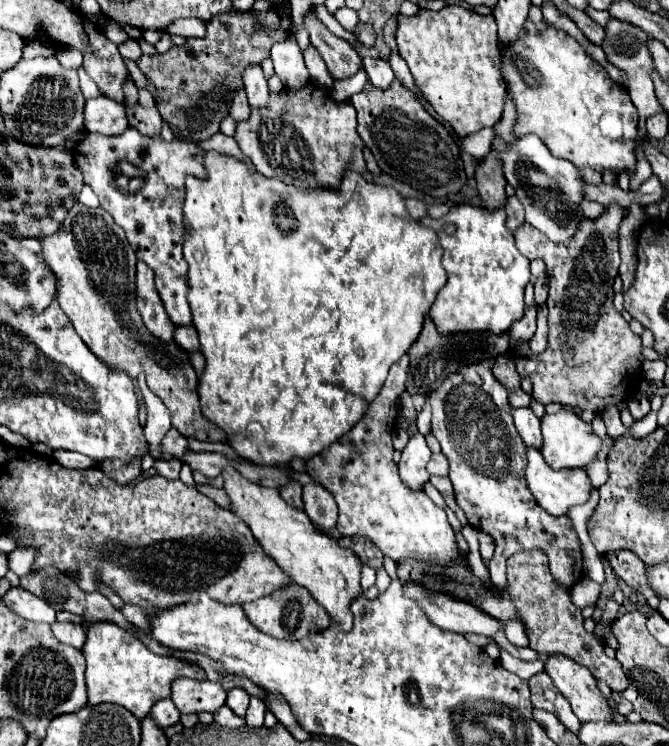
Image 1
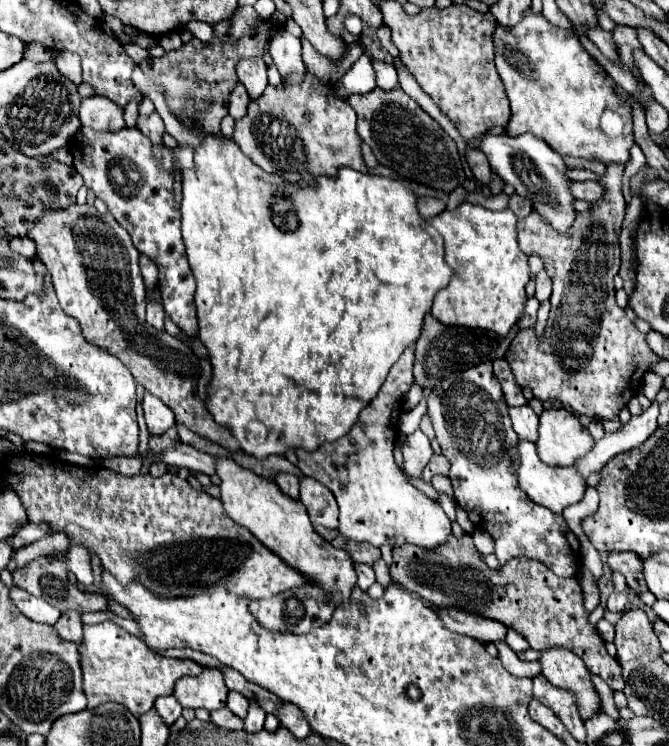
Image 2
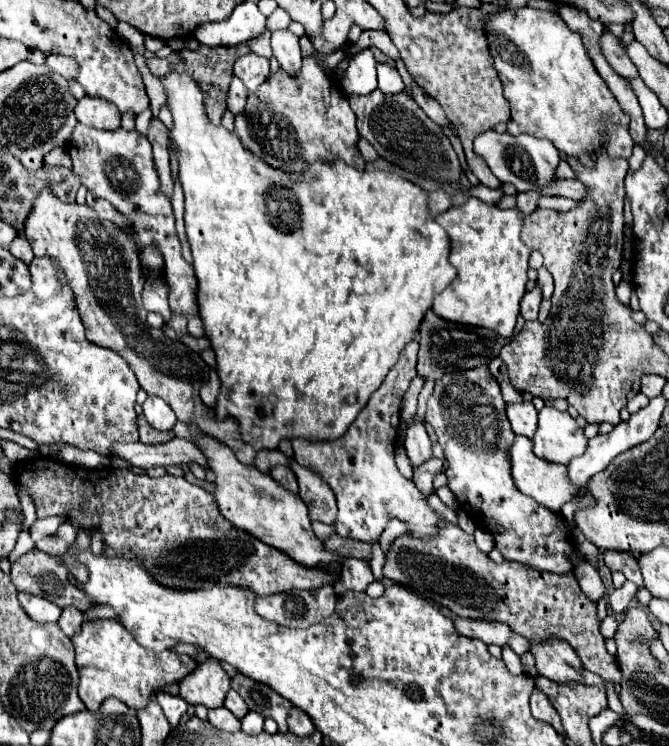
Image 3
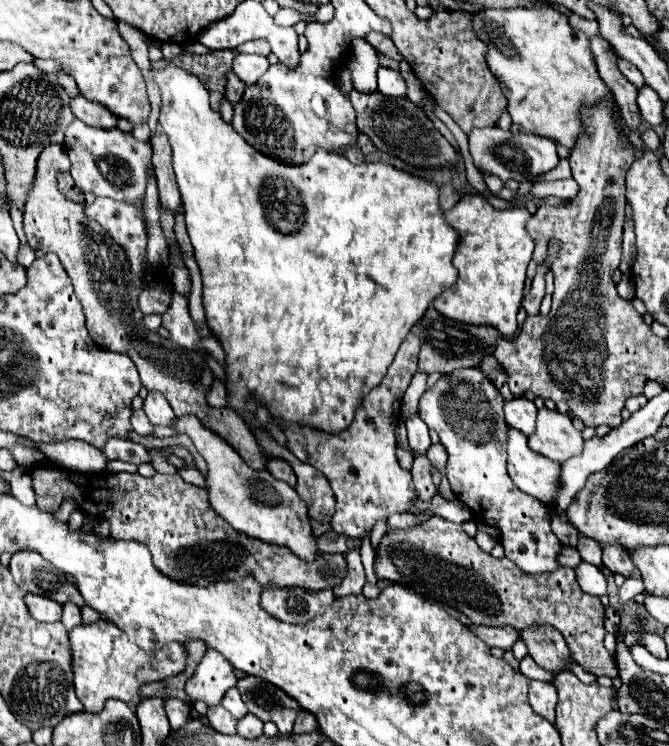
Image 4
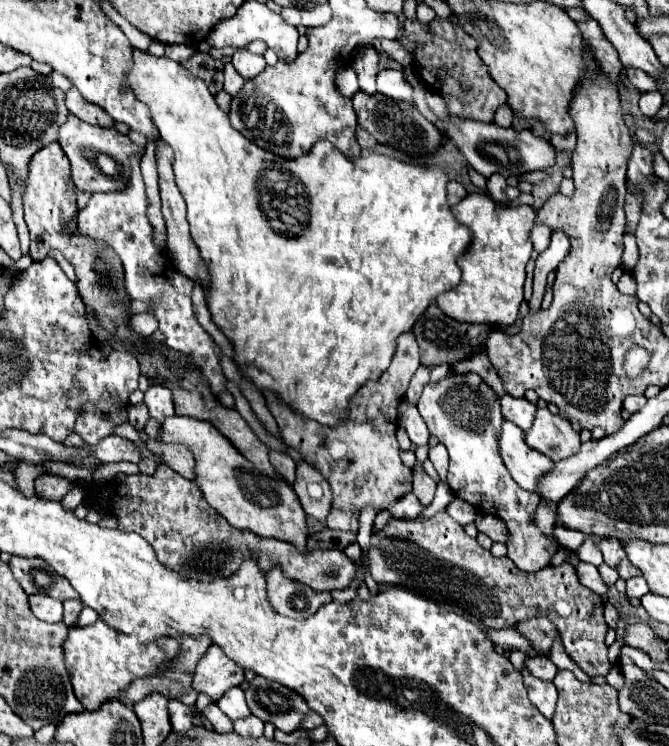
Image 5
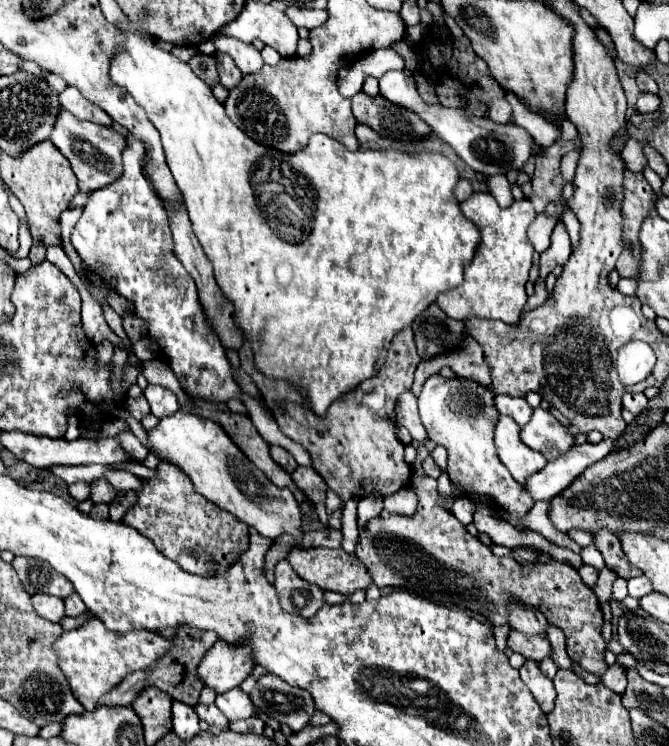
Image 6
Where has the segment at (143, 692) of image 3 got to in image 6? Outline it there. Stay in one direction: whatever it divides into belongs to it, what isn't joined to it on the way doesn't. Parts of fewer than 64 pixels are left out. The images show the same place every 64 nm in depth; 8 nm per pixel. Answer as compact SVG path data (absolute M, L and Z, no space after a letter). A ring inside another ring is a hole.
M92 618L76 630L64 632L54 644L58 652L58 664L66 674L76 700L86 708L94 710L98 700L118 686L128 674L146 670L154 660L170 652L172 640L162 638L154 632L112 632L100 620Z

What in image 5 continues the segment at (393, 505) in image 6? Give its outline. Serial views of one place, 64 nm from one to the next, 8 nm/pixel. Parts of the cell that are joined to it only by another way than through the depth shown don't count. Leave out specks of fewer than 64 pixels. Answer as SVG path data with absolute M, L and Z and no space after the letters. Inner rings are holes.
M408 494L390 506L390 514L396 518L416 518L422 510L424 510L424 506L420 504L420 500L414 494Z

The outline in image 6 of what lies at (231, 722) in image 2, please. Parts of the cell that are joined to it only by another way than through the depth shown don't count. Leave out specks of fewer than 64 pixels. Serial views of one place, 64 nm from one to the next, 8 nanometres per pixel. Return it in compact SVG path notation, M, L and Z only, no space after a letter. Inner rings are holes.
M196 704L194 710L196 710L196 714L198 714L204 722L208 722L210 726L218 726L218 728L226 730L228 724L230 724L228 718L216 708L216 704L210 704L210 706L206 706L206 704Z

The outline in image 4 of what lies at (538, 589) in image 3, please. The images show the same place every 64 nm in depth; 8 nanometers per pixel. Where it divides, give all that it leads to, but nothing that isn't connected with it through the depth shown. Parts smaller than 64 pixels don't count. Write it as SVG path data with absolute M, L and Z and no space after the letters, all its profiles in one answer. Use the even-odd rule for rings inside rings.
M432 516L424 524L412 526L408 530L398 530L392 534L386 534L386 544L380 544L378 548L378 562L376 562L376 576L392 582L406 584L408 590L416 592L418 596L440 602L444 606L456 608L464 616L470 618L472 624L486 624L486 626L512 626L514 630L522 632L532 626L552 626L556 628L568 642L572 658L594 676L608 676L616 678L618 668L614 654L610 654L604 648L604 608L600 604L600 598L590 596L580 590L574 570L572 568L558 568L556 572L544 572L544 574L526 574L516 564L512 564L508 558L492 558L488 552L480 550L474 538L470 538L460 524L448 522L444 518Z

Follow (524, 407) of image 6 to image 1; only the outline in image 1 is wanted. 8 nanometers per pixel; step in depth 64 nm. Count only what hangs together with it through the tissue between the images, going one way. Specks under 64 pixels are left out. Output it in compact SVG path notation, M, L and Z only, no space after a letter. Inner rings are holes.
M516 408L514 410L514 424L516 424L516 430L522 436L526 446L542 448L540 420L534 416L534 412L530 408Z

